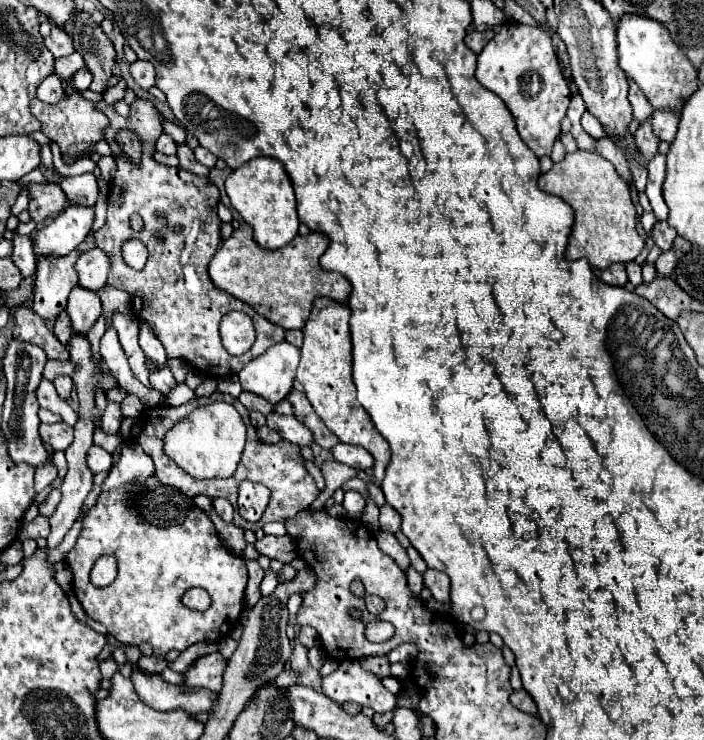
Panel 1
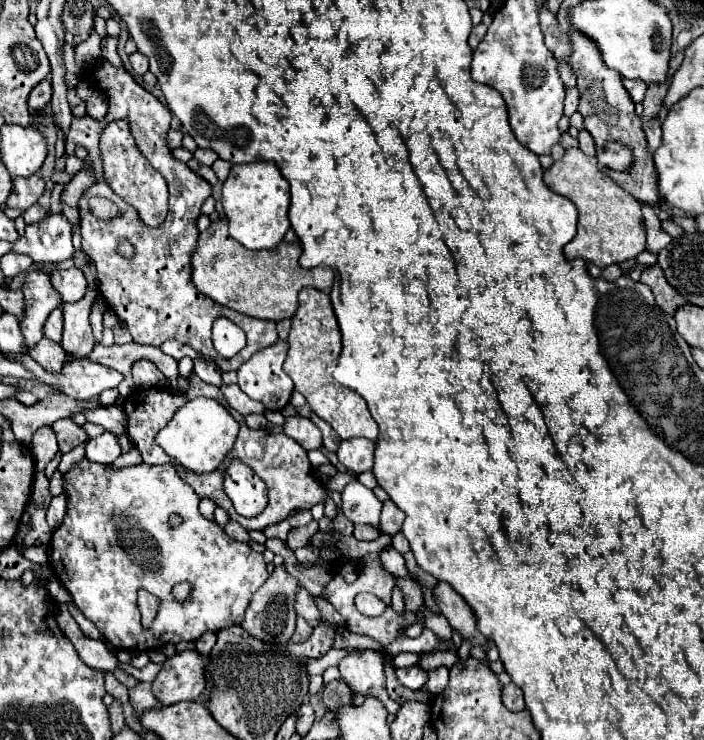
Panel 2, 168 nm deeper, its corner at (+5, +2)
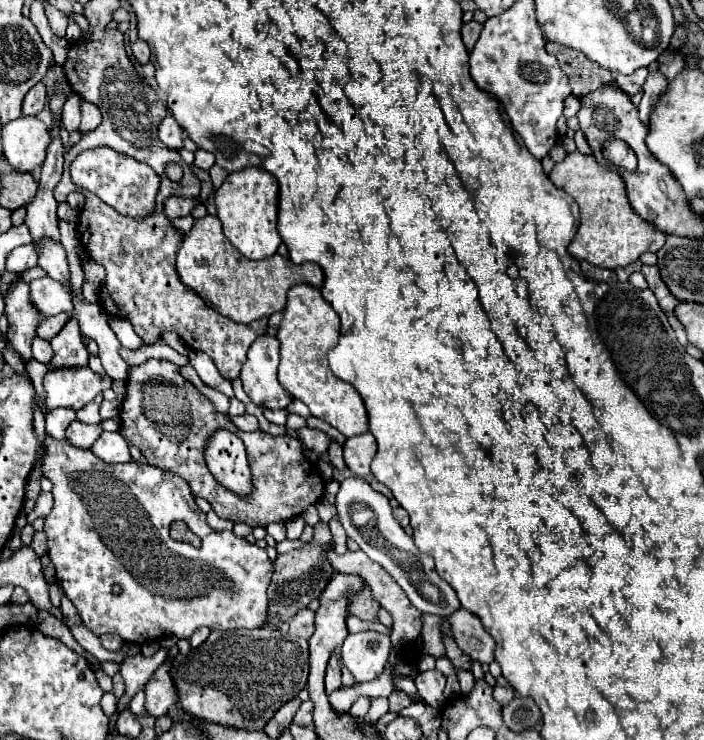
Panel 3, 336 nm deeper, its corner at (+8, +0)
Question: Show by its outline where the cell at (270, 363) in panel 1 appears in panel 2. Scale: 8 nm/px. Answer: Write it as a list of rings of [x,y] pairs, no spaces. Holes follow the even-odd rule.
[[[275,341],[253,353],[249,361],[239,367],[239,387],[255,401],[263,403],[265,409],[281,411],[293,393],[293,383],[283,371],[283,361],[287,357],[287,343]]]

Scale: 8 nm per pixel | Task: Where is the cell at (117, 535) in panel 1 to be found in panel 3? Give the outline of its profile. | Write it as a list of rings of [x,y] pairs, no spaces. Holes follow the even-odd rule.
[[[46,437],[44,443],[42,471],[54,485],[54,509],[44,523],[44,531],[48,535],[48,557],[56,567],[58,585],[94,635],[106,633],[118,635],[126,643],[146,643],[164,635],[190,639],[190,635],[200,627],[208,627],[212,631],[234,631],[264,625],[268,607],[266,589],[274,571],[272,561],[264,549],[250,545],[232,531],[214,531],[206,523],[206,515],[198,509],[184,479],[148,463],[130,461],[110,465],[94,457],[90,449],[78,449],[66,439],[52,441],[50,437]],[[178,519],[186,521],[192,533],[202,539],[200,547],[172,541],[168,527],[170,521]],[[114,583],[122,587],[120,595],[112,593]]]

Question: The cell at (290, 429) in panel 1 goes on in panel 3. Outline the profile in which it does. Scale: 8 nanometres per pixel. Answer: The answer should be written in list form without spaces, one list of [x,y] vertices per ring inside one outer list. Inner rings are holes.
[[[304,427],[304,429],[298,429],[298,435],[300,435],[300,441],[316,455],[322,455],[330,445],[330,437],[320,429]]]

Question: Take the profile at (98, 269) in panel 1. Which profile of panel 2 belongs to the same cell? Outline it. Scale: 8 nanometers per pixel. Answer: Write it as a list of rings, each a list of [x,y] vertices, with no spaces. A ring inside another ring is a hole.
[[[71,267],[67,271],[55,271],[51,275],[51,285],[61,295],[61,305],[79,301],[87,291],[87,281],[77,267]]]

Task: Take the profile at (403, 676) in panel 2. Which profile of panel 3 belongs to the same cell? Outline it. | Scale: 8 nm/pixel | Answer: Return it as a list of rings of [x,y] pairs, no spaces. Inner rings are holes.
[[[434,669],[434,671],[418,673],[418,675],[414,677],[414,683],[416,683],[416,687],[418,687],[420,697],[422,697],[428,705],[432,705],[432,707],[438,709],[438,711],[444,707],[446,697],[444,697],[442,691],[444,691],[446,679],[444,679],[442,673],[438,673],[436,669]]]

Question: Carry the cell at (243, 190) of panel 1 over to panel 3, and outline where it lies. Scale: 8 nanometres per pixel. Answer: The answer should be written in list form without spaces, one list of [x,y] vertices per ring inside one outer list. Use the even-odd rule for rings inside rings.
[[[248,167],[242,171],[230,173],[226,177],[226,181],[222,183],[222,187],[216,189],[214,201],[216,201],[218,217],[220,217],[222,227],[224,227],[224,235],[244,257],[266,259],[278,251],[278,245],[282,243],[278,229],[276,229],[276,223],[278,223],[278,181],[268,171],[264,171],[260,167]]]

